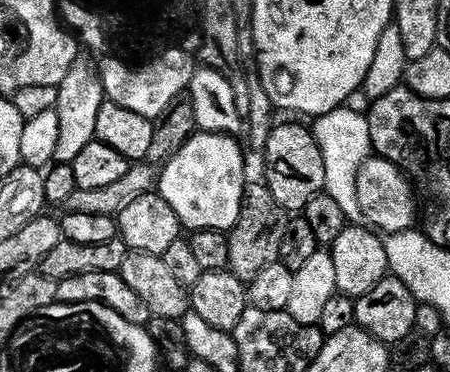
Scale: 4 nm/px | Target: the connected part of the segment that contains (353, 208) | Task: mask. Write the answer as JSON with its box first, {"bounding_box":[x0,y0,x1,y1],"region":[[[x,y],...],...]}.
{"bounding_box":[312,105,371,221],"region":[[[343,105],[337,111],[317,116],[313,120],[312,130],[324,157],[325,194],[330,195],[340,209],[344,209],[347,220],[358,221],[362,219],[362,210],[356,201],[356,177],[371,150],[370,120],[363,112],[361,115],[350,109]]]}

